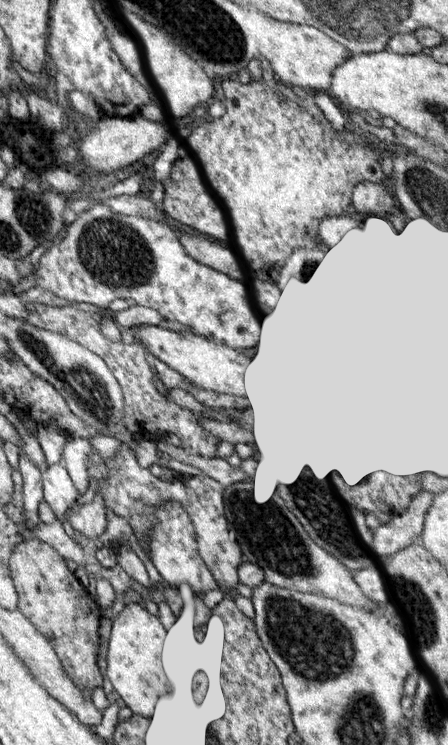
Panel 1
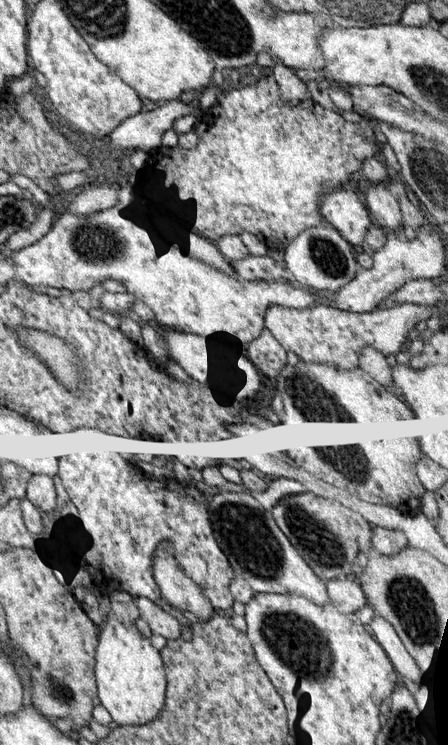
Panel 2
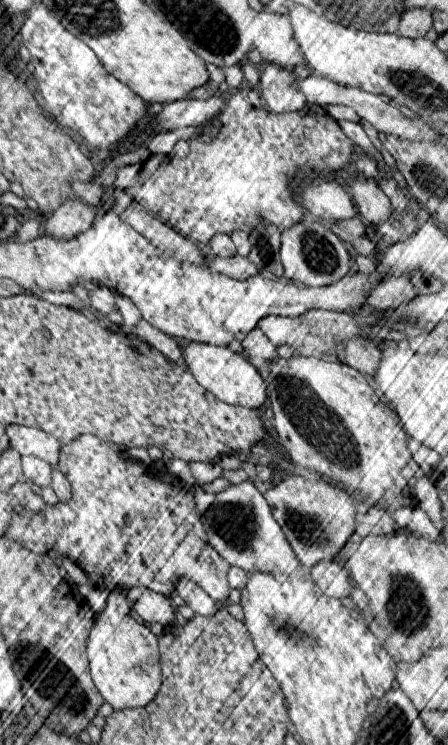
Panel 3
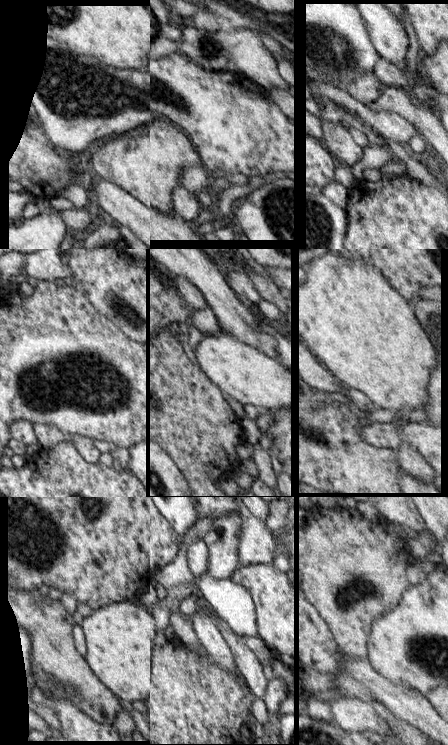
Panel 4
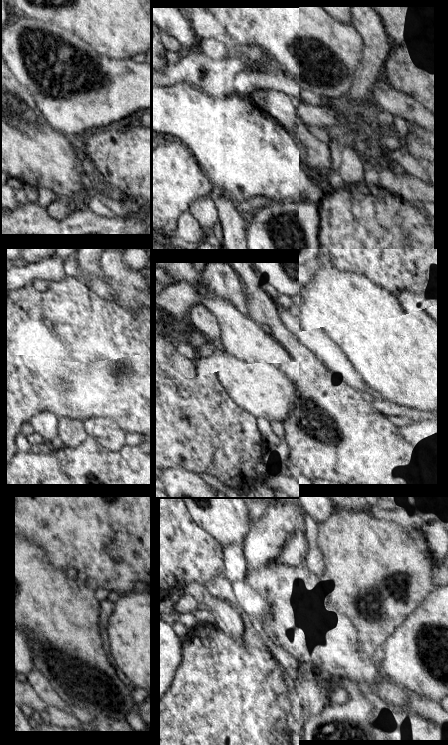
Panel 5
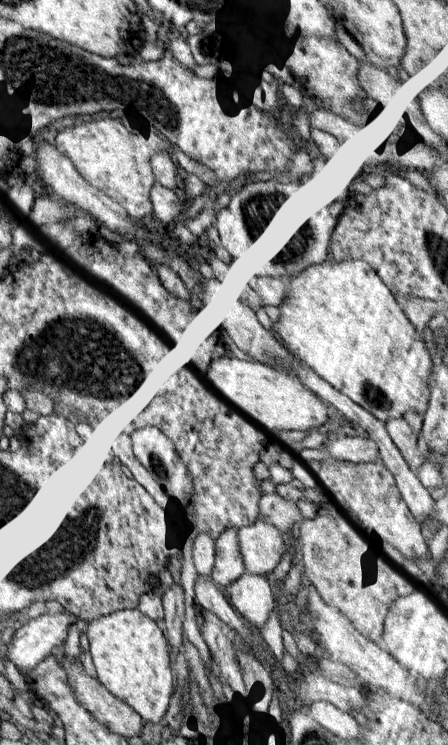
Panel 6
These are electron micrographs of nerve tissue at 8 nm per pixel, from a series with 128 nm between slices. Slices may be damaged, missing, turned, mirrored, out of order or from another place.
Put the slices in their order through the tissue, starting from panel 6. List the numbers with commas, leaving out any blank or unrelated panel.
6, 4, 5, 3, 2, 1

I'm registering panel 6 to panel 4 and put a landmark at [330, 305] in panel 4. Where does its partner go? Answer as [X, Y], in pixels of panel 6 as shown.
[335, 327]

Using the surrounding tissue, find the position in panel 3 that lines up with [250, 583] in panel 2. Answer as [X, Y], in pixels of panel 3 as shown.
[250, 574]

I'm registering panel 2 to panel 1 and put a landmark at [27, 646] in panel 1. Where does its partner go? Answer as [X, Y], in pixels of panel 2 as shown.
[22, 663]

